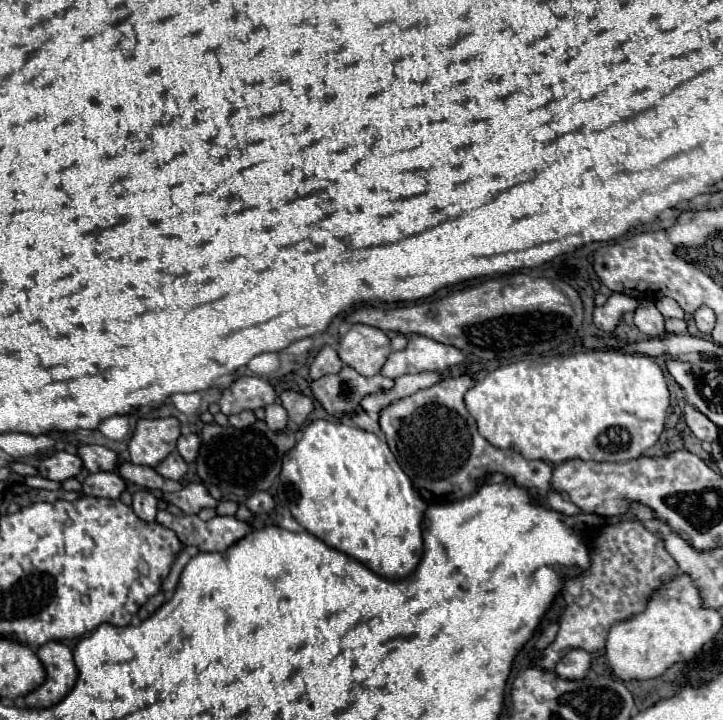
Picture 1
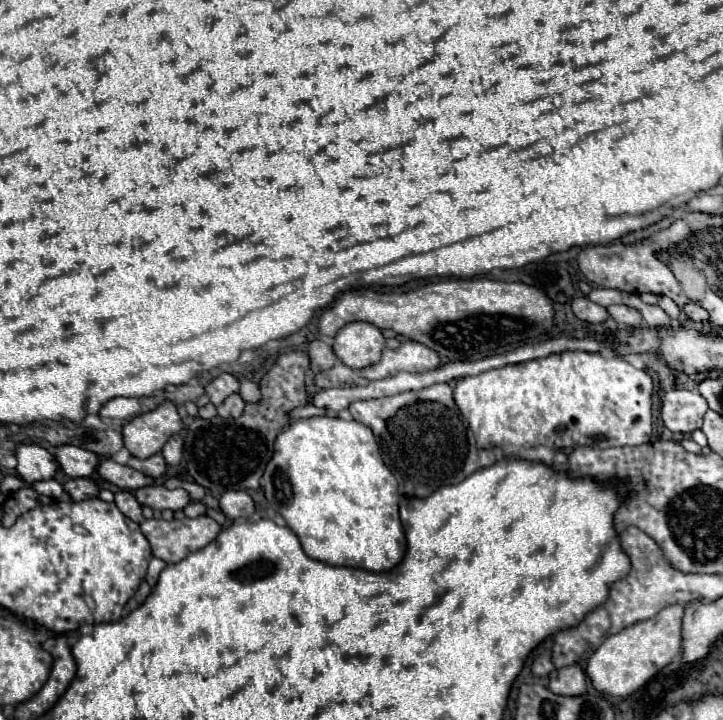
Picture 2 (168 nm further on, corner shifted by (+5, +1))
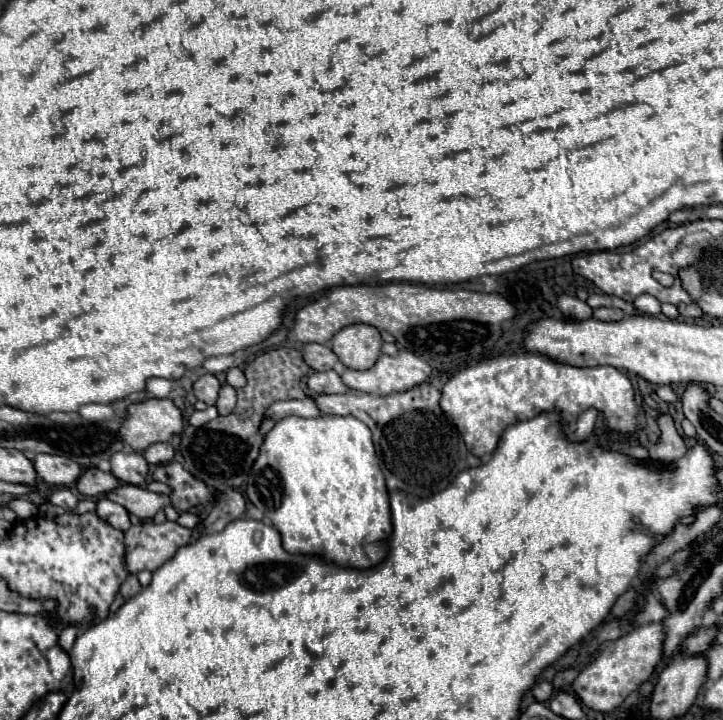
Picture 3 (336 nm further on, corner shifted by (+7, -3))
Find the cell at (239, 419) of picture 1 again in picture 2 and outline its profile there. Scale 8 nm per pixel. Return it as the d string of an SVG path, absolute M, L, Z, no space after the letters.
M233 393L217 407L217 411L221 417L239 417L243 413L243 407L245 407L245 401L241 399L241 395Z

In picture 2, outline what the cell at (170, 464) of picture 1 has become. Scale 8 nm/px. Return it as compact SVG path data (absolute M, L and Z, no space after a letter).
M157 453L157 455L151 455L151 457L147 457L147 459L131 457L131 459L127 461L127 465L129 465L131 469L147 475L147 477L153 477L153 479L161 477L161 475L165 473L165 467L167 467L167 465L163 463L163 457L161 457L159 453Z

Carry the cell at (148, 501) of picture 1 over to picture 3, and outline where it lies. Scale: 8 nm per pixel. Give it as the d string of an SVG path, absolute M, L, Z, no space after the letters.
M101 499L97 501L97 509L99 517L103 517L105 521L109 521L113 527L121 529L121 531L127 531L131 527L131 521L129 521L129 513L125 511L125 507L121 507L119 503L113 503L111 499Z

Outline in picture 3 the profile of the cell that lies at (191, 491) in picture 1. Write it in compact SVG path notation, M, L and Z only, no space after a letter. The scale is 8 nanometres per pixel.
M121 485L107 497L141 519L151 519L159 509L171 503L169 495L159 495L137 485Z

